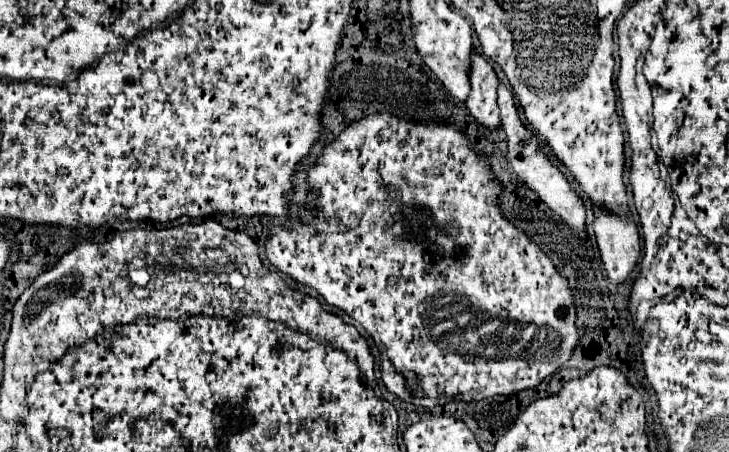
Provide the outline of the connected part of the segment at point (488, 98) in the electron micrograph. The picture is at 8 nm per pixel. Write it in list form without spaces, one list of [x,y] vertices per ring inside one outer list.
[[[476,50],[470,54],[470,62],[470,94],[466,98],[466,108],[482,126],[496,130],[500,126],[500,110],[496,104],[496,72]]]

